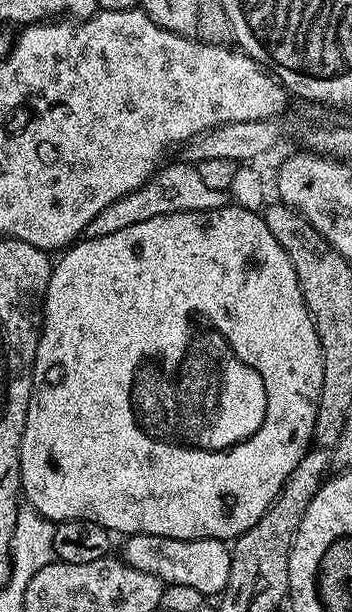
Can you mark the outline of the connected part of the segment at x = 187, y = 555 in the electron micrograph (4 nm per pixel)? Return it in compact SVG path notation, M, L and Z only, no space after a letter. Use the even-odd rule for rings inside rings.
M130 534L123 539L122 557L126 564L142 572L150 572L155 578L167 584L186 584L198 588L206 596L224 593L226 580L230 576L231 549L219 538L191 538L178 540L153 534Z

